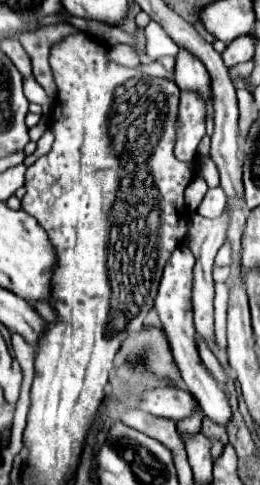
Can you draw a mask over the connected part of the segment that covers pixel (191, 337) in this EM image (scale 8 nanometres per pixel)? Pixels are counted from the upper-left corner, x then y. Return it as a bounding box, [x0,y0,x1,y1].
[155,244,231,424]

